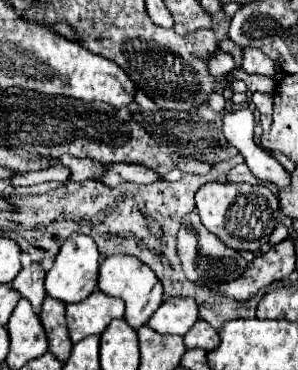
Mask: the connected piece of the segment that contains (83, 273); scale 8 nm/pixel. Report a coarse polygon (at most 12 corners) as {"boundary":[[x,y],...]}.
{"boundary":[[70,234],[46,276],[48,296],[66,304],[96,290],[100,252]]}

